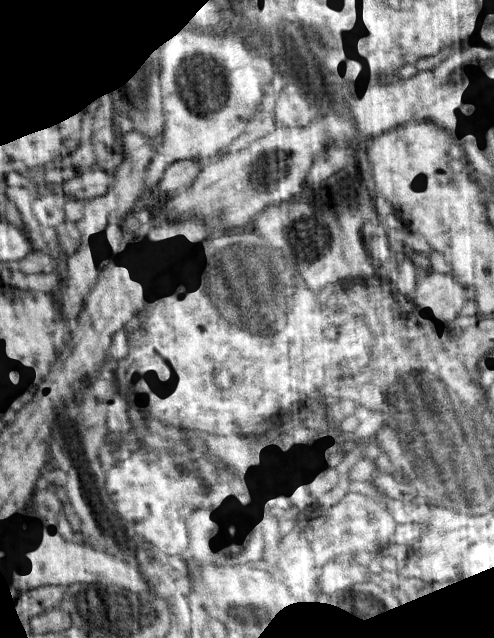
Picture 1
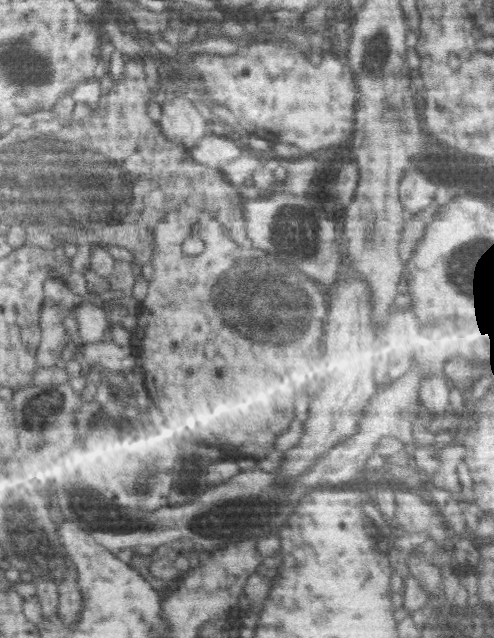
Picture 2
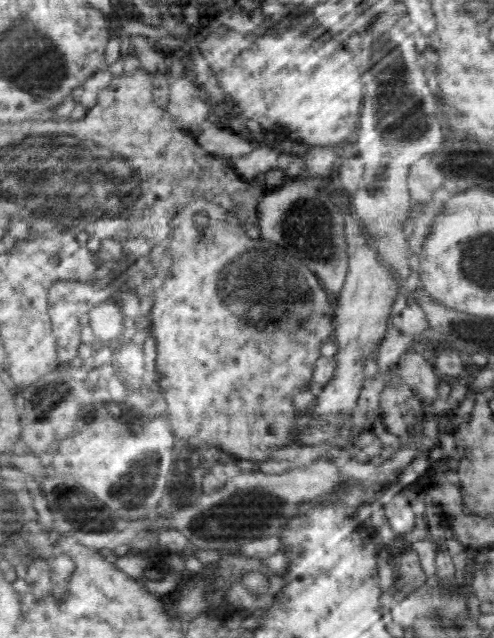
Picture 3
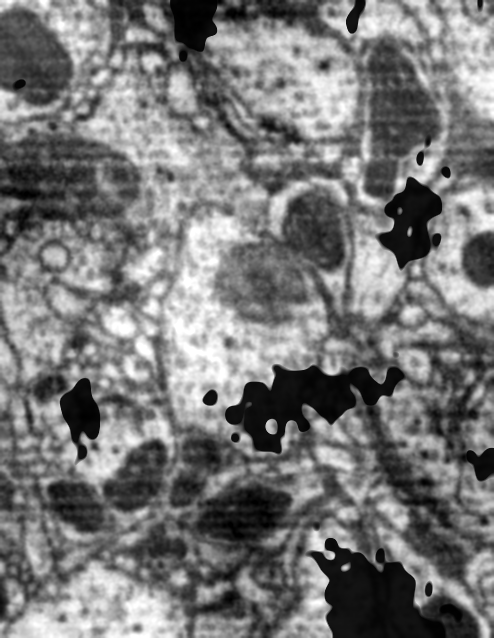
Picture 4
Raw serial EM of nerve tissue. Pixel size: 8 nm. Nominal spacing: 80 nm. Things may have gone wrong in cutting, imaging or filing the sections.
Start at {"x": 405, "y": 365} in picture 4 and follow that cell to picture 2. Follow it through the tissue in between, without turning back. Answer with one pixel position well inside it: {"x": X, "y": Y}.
{"x": 435, "y": 392}

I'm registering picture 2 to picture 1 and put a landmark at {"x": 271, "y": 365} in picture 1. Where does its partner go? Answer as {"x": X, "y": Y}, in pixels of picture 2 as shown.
{"x": 187, "y": 317}

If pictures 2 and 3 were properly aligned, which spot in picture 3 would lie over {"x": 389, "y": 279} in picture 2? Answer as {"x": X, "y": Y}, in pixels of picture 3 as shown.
{"x": 397, "y": 276}

